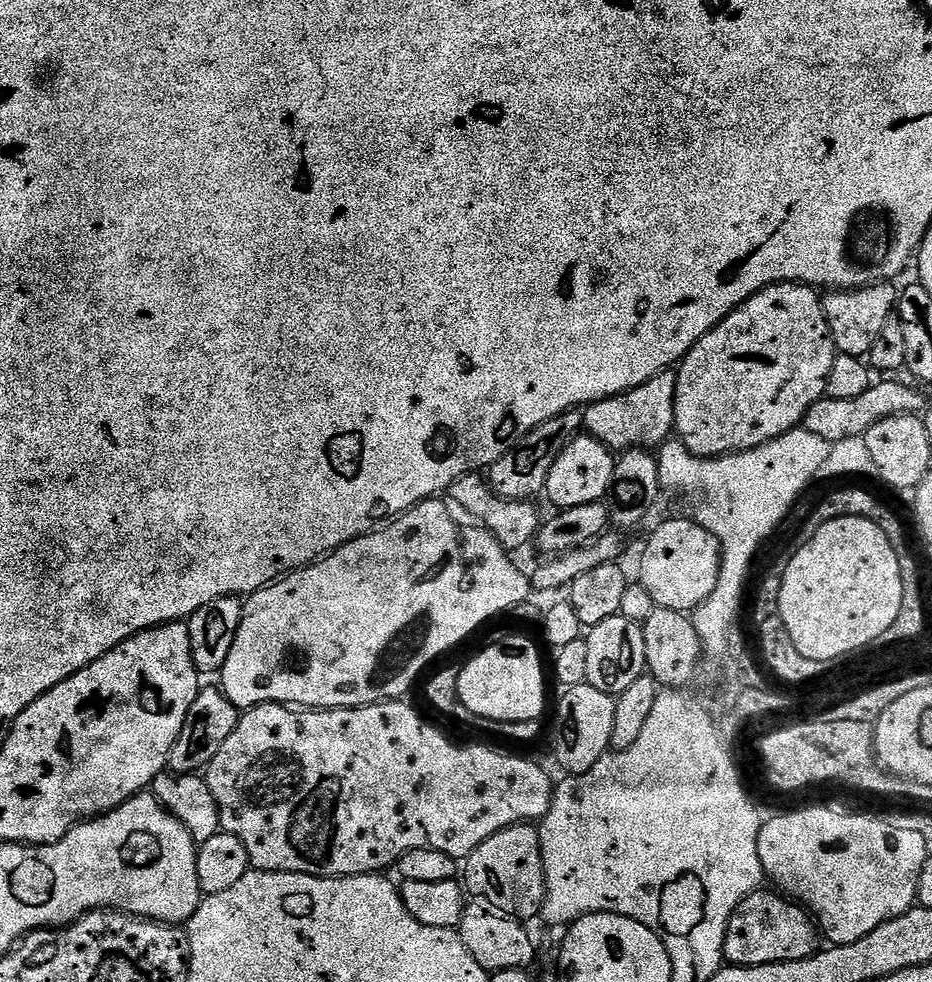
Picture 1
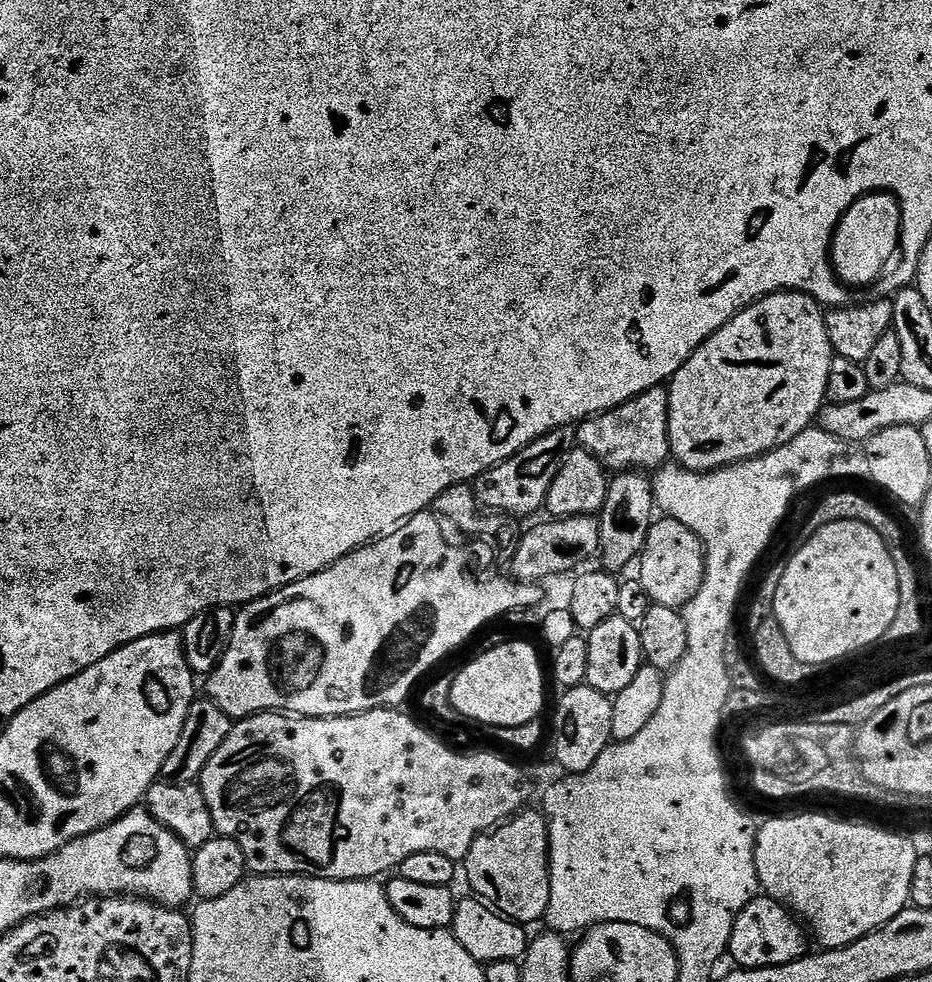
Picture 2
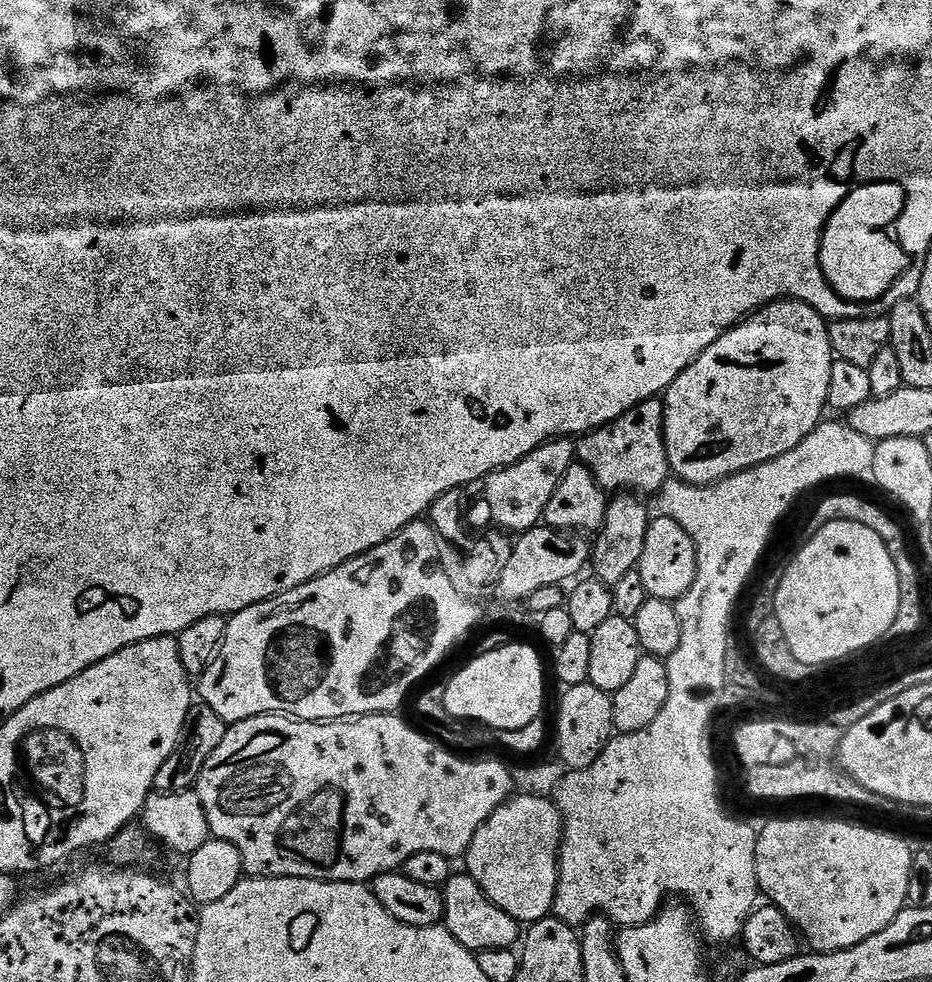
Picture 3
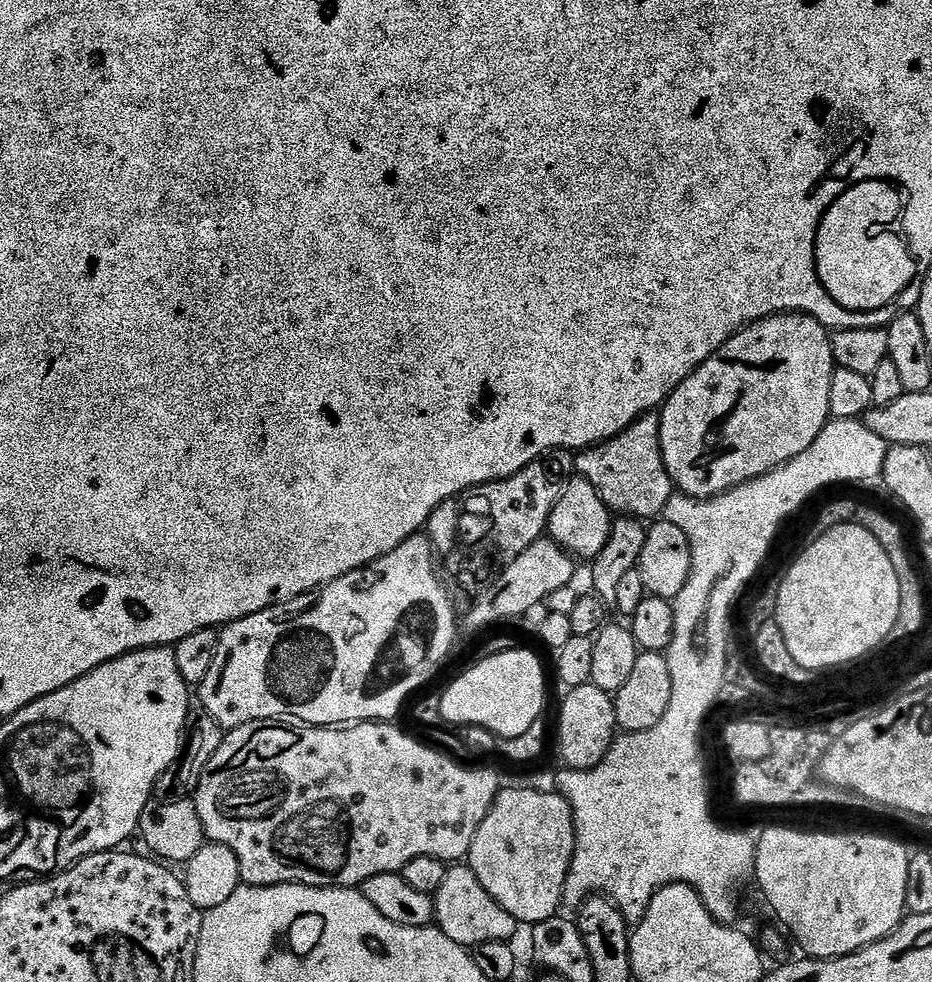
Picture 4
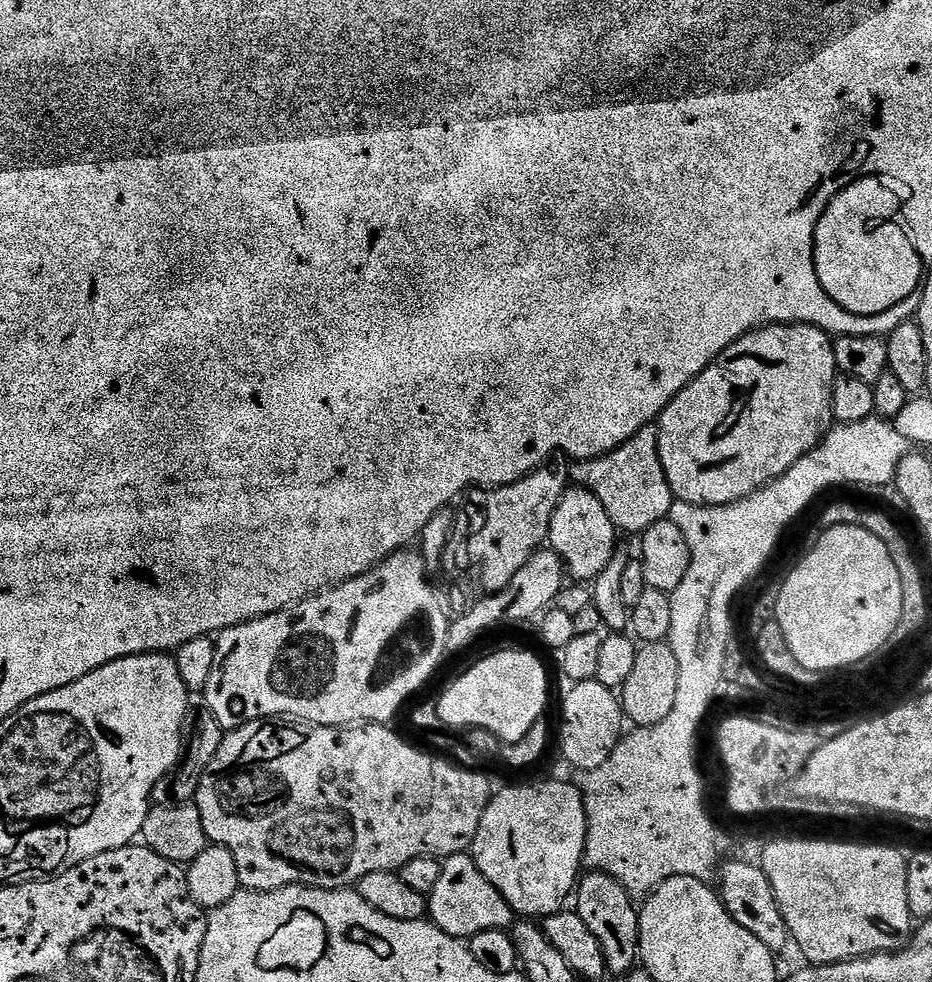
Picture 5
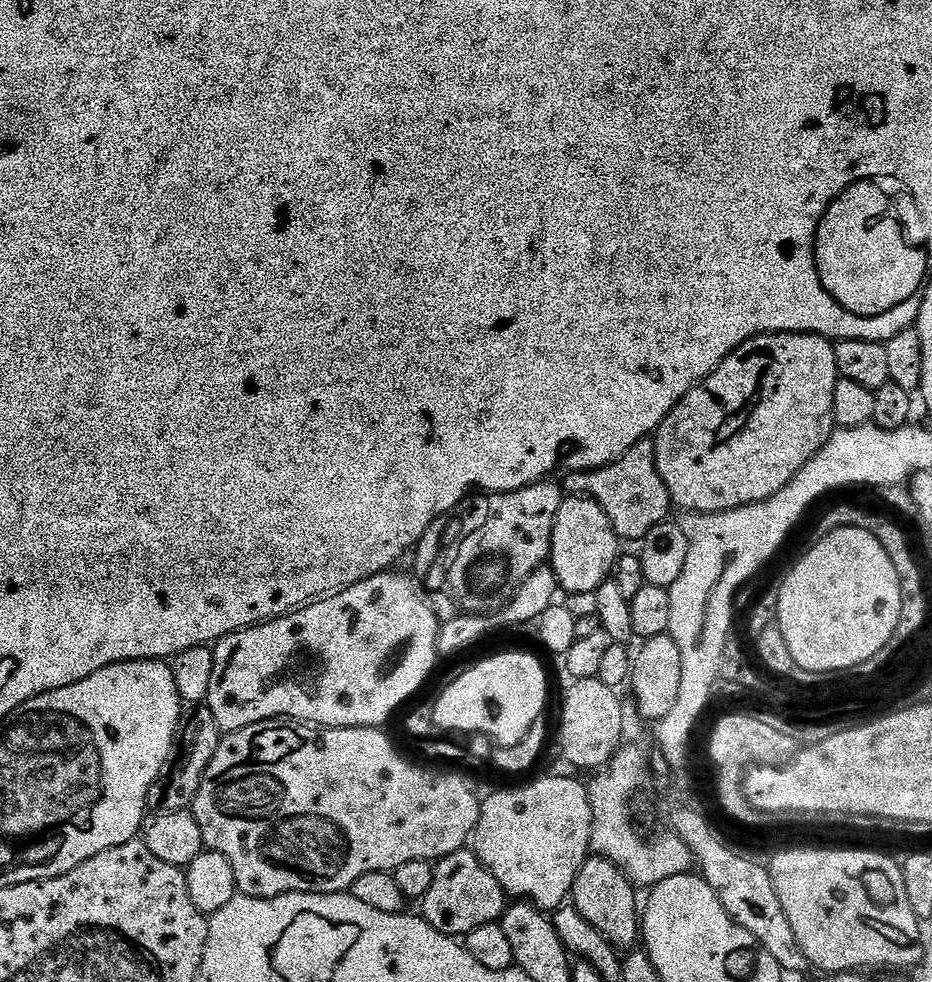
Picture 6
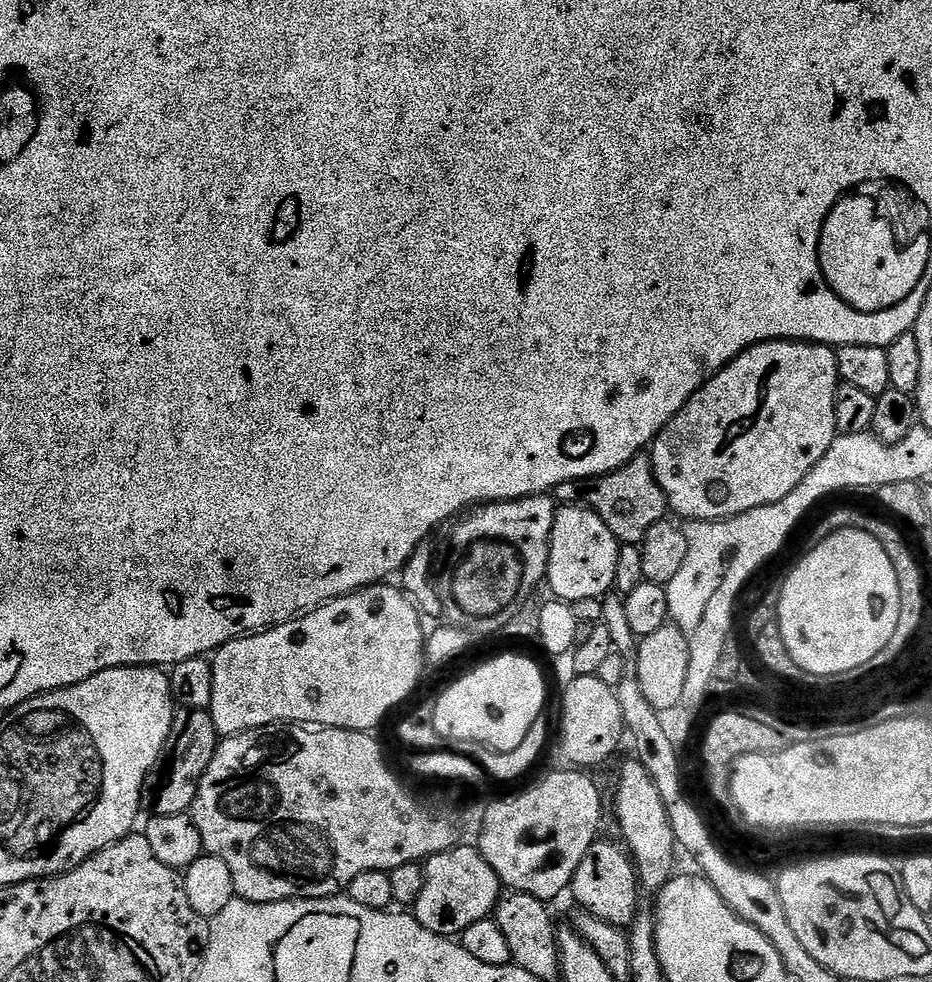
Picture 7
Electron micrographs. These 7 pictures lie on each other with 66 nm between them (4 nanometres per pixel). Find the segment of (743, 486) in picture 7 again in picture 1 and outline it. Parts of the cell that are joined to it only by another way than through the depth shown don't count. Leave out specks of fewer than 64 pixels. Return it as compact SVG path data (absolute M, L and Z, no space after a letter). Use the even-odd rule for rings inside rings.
M771 284L766 286L762 290L758 290L758 294L744 300L729 316L722 318L722 322L718 322L718 326L714 326L714 330L706 333L680 361L676 372L675 435L695 456L728 456L732 452L745 452L751 448L757 448L782 434L786 434L791 428L799 428L810 406L814 402L824 399L826 378L830 374L830 366L836 355L838 355L836 346L832 342L832 335L824 317L822 296L817 289L809 288L806 284Z

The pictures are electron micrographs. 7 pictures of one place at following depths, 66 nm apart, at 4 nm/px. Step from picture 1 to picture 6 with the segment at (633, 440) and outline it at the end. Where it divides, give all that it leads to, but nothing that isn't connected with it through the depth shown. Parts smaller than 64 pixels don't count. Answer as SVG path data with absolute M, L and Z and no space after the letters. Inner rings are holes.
M651 439L638 442L620 460L596 468L593 472L568 472L565 475L562 492L565 497L585 496L594 501L610 518L613 530L621 541L643 541L646 534L654 526L665 523L669 519L668 511L674 505L666 490L666 482L662 482L662 474L658 474L656 465L656 446Z

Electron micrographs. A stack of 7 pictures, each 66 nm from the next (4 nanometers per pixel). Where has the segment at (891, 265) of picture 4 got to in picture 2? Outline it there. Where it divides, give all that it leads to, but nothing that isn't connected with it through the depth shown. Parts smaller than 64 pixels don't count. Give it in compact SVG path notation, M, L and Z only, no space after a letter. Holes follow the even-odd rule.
M871 192L868 196L858 198L850 210L841 216L835 232L832 234L832 268L836 277L849 289L864 288L872 284L884 272L884 267L892 260L892 255L897 255L900 246L900 204L891 192Z

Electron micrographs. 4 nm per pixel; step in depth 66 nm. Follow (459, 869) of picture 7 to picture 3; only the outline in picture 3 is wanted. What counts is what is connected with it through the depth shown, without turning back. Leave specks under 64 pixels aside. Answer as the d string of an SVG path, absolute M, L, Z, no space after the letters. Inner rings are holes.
M467 874L453 875L452 879L444 885L444 918L443 927L457 940L463 948L473 954L479 954L488 950L506 948L515 949L522 940L522 926L506 910L494 906L490 898Z

